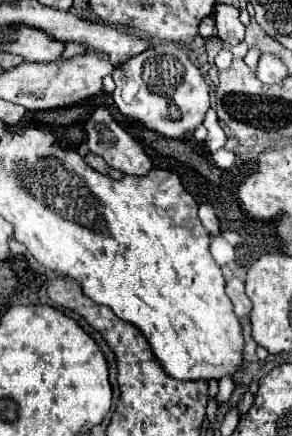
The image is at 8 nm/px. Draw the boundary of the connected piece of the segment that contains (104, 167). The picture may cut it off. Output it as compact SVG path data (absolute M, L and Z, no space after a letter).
M87 154L85 156L85 162L91 166L91 168L95 168L97 172L101 172L101 174L105 174L105 176L111 176L111 178L121 178L123 176L123 172L119 172L119 170L113 170L101 156L97 156L97 154Z

